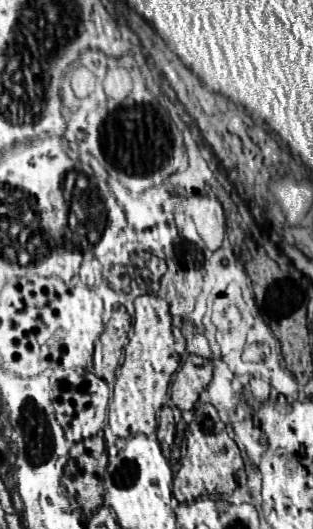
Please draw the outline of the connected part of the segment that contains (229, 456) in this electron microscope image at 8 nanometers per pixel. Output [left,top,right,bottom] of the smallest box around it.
[172,405,243,504]

